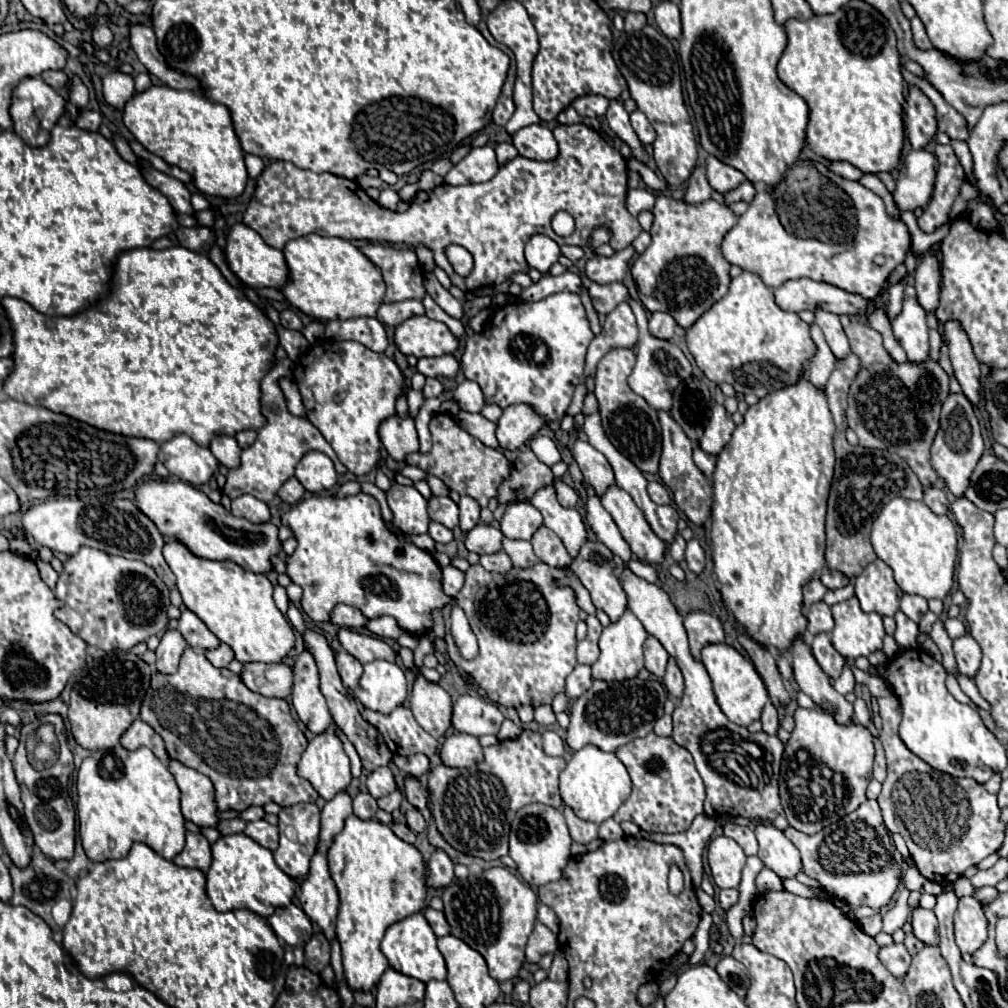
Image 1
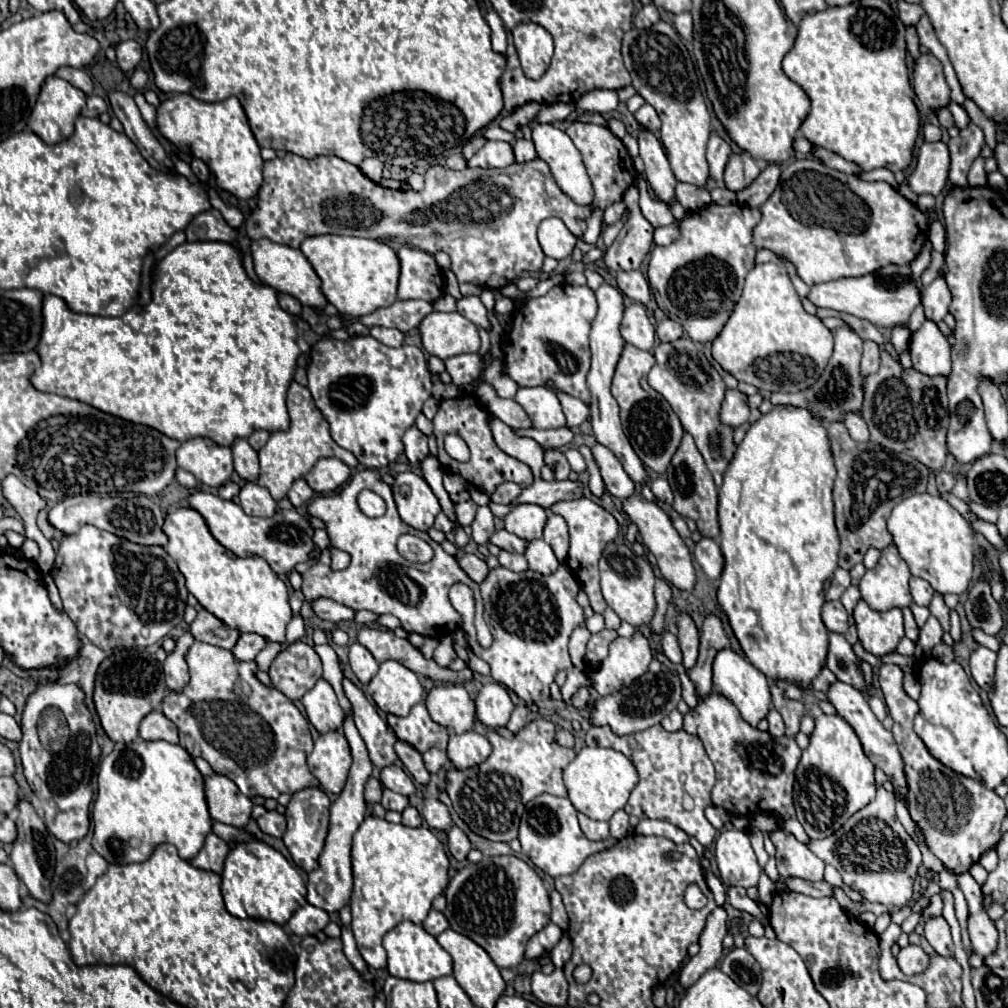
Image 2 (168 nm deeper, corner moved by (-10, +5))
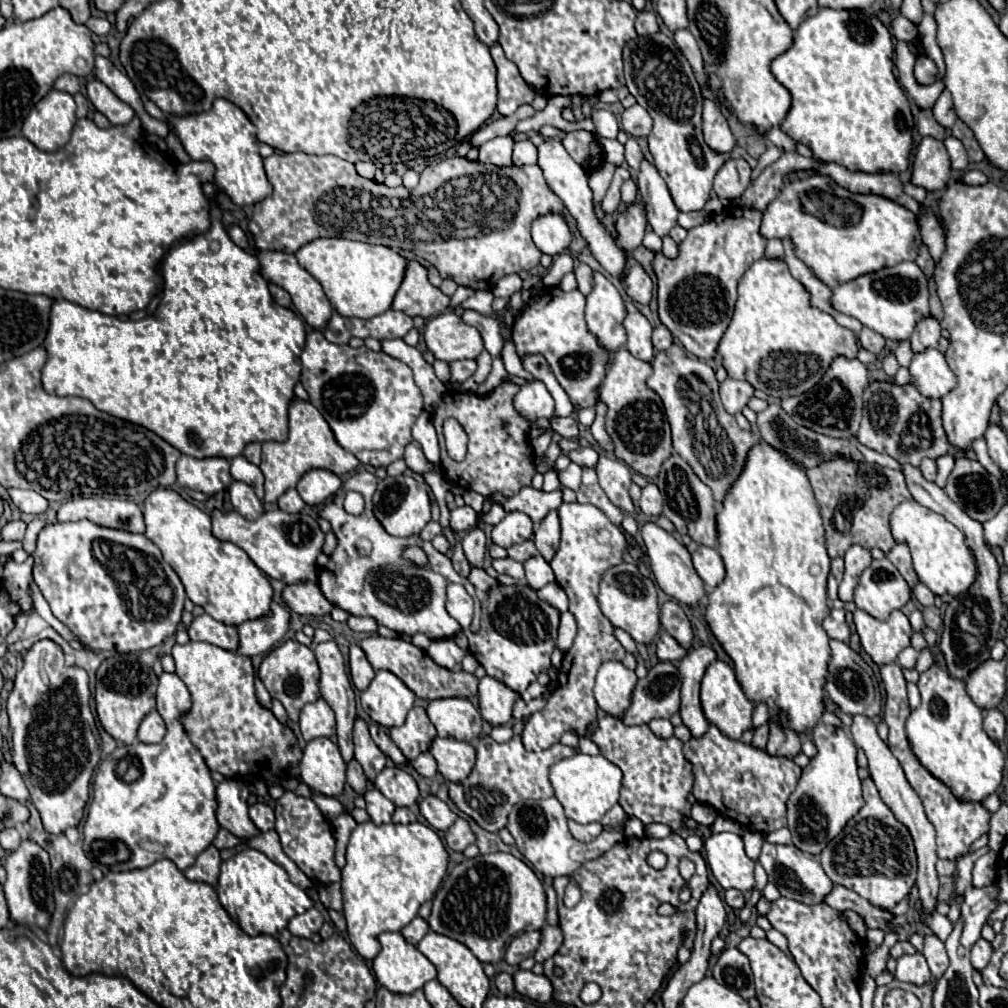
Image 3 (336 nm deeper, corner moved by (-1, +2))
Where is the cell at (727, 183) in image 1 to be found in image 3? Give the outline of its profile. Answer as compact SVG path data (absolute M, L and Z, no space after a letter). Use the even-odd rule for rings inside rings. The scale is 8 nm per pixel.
M728 158L714 178L714 192L718 194L718 198L734 200L742 196L742 192L748 188L750 174L752 174L752 168L746 160Z

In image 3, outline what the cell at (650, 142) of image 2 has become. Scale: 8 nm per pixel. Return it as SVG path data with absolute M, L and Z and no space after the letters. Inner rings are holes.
M642 158L640 170L638 170L638 190L640 190L642 202L646 204L646 214L648 214L648 222L652 230L664 240L662 252L668 258L674 258L674 254L678 254L678 246L668 236L668 230L676 226L676 216L680 210L674 206L674 200L658 168L654 166L654 162L646 158Z

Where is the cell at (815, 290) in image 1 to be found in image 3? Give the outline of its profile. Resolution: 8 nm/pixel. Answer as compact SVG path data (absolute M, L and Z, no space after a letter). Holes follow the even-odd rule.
M900 262L892 268L882 268L878 272L838 284L832 290L830 304L842 314L858 318L864 326L882 334L884 338L898 342L910 338L916 322L930 314L926 282L926 274L916 266L916 262Z

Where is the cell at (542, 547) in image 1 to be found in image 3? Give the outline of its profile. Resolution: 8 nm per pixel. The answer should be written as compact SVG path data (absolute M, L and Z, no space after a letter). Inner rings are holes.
M551 511L546 518L538 524L536 532L534 532L534 542L538 552L542 554L542 558L546 558L546 562L550 562L558 550L558 542L560 542L560 521L557 511Z

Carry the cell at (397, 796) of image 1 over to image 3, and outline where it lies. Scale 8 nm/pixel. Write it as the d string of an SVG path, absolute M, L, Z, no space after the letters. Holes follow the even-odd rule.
M376 788L368 790L364 794L364 798L366 798L366 810L368 810L372 822L374 824L388 824L396 806L380 790L376 790Z

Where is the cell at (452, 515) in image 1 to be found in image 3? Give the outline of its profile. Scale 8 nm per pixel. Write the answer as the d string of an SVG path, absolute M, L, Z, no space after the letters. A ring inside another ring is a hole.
M462 506L462 508L454 508L450 512L450 526L460 532L460 530L470 530L478 524L480 516L470 508L470 506Z

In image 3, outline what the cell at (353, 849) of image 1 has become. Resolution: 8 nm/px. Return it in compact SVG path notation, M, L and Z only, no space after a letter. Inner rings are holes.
M358 824L346 846L346 866L342 868L344 916L350 944L364 960L374 960L380 952L376 936L380 932L400 932L416 916L418 908L432 900L448 868L448 854L440 836L426 824Z

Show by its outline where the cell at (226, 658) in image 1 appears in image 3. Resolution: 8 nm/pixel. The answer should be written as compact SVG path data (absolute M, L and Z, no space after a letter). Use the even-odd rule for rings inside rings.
M272 602L272 616L258 618L254 622L244 622L238 626L240 646L238 654L242 656L256 656L266 654L280 642L290 626L290 614L283 605Z

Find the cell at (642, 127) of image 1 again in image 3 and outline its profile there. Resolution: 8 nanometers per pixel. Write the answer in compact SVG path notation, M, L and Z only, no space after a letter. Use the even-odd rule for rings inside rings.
M634 104L634 106L626 108L622 112L620 124L622 124L622 130L626 134L634 136L634 138L648 136L650 130L652 130L652 118L650 118L650 114L640 104Z

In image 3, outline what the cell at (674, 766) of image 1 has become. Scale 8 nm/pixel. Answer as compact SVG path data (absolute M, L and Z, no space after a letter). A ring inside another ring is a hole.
M610 714L598 718L590 740L600 748L600 754L614 762L624 774L620 806L628 818L638 818L642 824L668 824L672 830L686 828L684 818L690 816L692 810L688 796L692 792L694 774L690 762L684 758L682 740L674 736L658 738L646 724L626 726Z

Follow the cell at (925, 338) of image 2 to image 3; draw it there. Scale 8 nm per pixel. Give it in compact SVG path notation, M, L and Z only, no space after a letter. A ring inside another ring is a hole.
M936 348L916 352L908 370L912 376L912 384L928 398L942 398L942 394L946 394L946 390L952 390L956 382L954 372L948 368L944 354Z

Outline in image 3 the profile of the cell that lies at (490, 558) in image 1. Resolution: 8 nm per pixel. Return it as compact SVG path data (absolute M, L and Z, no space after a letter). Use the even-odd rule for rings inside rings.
M512 558L494 560L492 566L496 568L498 574L508 574L508 576L512 576L512 578L516 578L516 580L522 580L522 578L524 578L524 568L522 568L522 564L516 562L516 560L512 560Z

